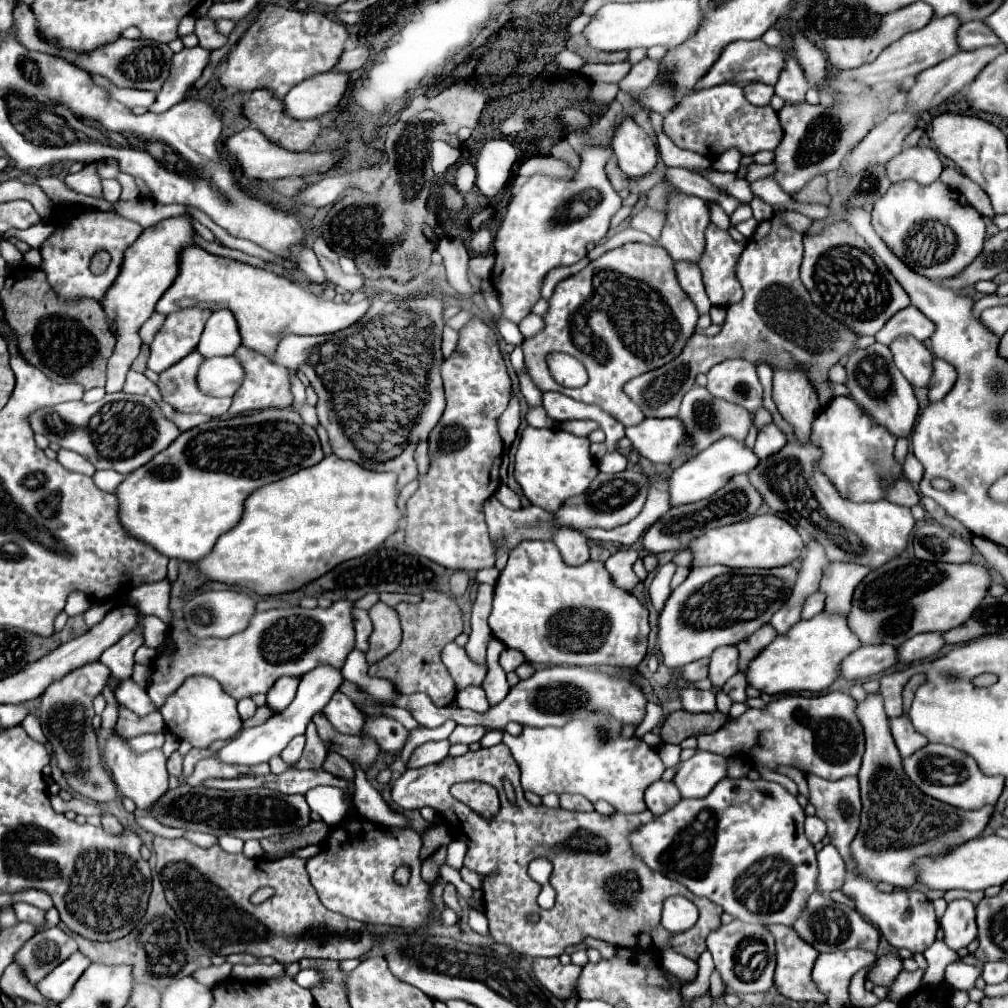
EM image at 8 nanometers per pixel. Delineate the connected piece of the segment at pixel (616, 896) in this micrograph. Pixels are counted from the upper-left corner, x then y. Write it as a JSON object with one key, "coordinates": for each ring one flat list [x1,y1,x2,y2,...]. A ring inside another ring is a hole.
{"coordinates":[[505,744,479,748,477,752,469,750,465,756,447,756,431,766,405,770,397,780,393,780,391,796,401,810,421,810,423,806,431,806,455,832,461,830,459,836,465,838,467,844,465,866,483,876,483,906,491,936,495,942,511,946,517,954,533,958,561,956,567,946,579,944,583,936,591,936,625,948,635,948,637,942,647,938,647,946,641,948,649,948,653,944,655,948,661,948,669,944,679,954,697,960,705,950,705,938,709,932,721,926,719,916,723,910,717,904,703,900,689,888,683,888,683,884,653,872,647,864,643,864,643,860,639,860,639,856,635,856,629,836,635,828,653,820,649,810,641,814,615,812,611,816,603,816,595,810,569,812,563,808,533,806,523,798,519,770],[503,776,511,776,511,784,517,790,515,804,509,804,505,798],[463,780,481,780,497,788,501,810,493,820,477,816,477,812,471,812,471,808,449,794,449,788],[537,856,545,856,553,862,549,884,557,892,557,902,551,910,543,910,537,904,541,884,531,880,527,874,527,864],[677,894,693,900,699,908,699,920,693,928,679,936,671,936,661,928,659,918,663,902],[525,908,529,908,529,912,525,912],[529,914,539,914,539,922,531,922,527,918]]}

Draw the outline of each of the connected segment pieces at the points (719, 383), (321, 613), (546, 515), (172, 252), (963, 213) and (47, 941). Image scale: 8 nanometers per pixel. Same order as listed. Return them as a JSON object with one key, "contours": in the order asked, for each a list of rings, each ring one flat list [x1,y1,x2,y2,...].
{"contours":[[[731,358,713,366,707,372,707,390,751,412,763,408,763,386,749,360]],[[337,600,329,608,277,608,267,612,257,612,243,632,231,638,199,640,187,632,181,618,173,620,171,636,175,640,175,652,171,656,157,656,151,664,153,682,147,688,151,700,161,708,165,698,173,694,189,676,211,676,221,682,223,690,235,700,265,694,281,676,297,676,311,672,319,664,331,664,333,668,343,668,345,658,351,648,355,648,355,628,353,628,353,608,349,600]],[[489,498,483,510,493,544,507,552,523,540,551,540,559,530,555,516,539,506,509,510,495,498]],[[185,216,167,218,167,220,159,222,157,226,145,228,141,232,139,240,135,240,135,244,131,244,131,248,127,248,127,252,123,256,123,272,119,272,119,280,115,280,115,284,111,286,111,292,107,292,107,300,103,300,103,304,101,304,105,308,105,312,109,312,109,316,113,316,115,338,117,338,113,356,109,358,109,364,107,364,107,382,105,382,107,394,119,392,123,388,125,374,129,372,133,360,139,356,139,348,141,348,139,328,155,312,157,300,169,288,169,284,175,280,177,256,179,256,181,248,191,242,193,232,195,230,191,228,191,224,187,222]],[[913,180,891,184,871,212,871,224,881,240,899,256,913,272,943,282,967,268,983,250,985,222,981,214,959,194,947,188,941,180,919,186]],[[51,928,37,932,31,940,27,940,25,946,15,954,15,962,23,966,29,982,37,984,73,952,77,952,75,940,61,928]]]}

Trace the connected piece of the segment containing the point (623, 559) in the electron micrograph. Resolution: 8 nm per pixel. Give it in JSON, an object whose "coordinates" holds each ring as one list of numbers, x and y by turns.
{"coordinates":[[617,550,615,554,609,556,609,560,605,562,605,568,609,570,613,582,623,588,623,590,631,590,639,578,633,572,633,562,639,558,639,554,635,550]]}

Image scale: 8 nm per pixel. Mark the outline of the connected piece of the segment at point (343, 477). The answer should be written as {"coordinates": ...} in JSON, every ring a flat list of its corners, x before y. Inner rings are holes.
{"coordinates":[[331,454,325,456,319,464,303,468,279,482,271,482,255,490,245,500,245,510,235,528,219,536,213,550,195,564,207,580,223,582,229,586,241,586,255,592,257,596,277,596,289,594,319,576,331,572,337,564,359,558,381,542,385,542,395,530,403,516,397,508,397,476,393,472,371,472,361,468,355,462,341,460]]}

